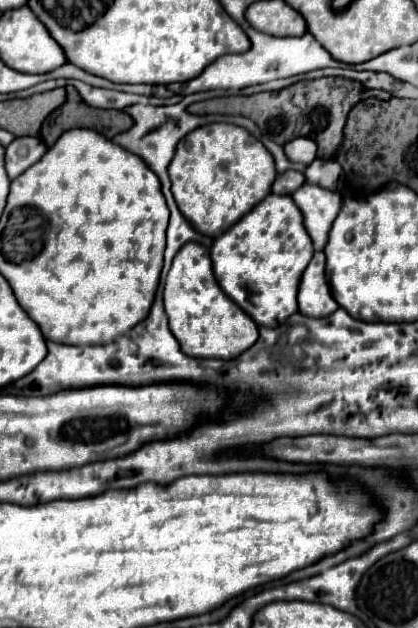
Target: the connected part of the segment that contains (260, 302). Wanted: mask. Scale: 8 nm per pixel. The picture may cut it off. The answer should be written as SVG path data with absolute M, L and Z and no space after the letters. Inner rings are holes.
M269 193L259 205L255 205L243 219L239 219L231 229L219 235L211 245L213 273L221 289L231 297L257 325L275 327L287 321L291 313L297 313L297 285L301 273L313 257L313 241L303 225L303 215L289 195Z

